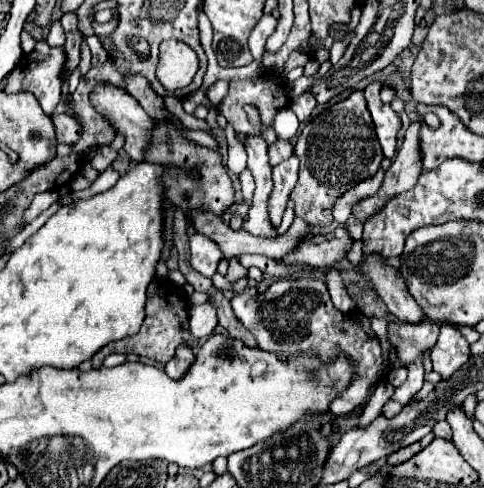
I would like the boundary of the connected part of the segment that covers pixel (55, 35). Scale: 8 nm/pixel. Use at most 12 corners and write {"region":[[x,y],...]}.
{"region":[[59,20],[49,26],[47,44],[63,46],[65,32]]}

